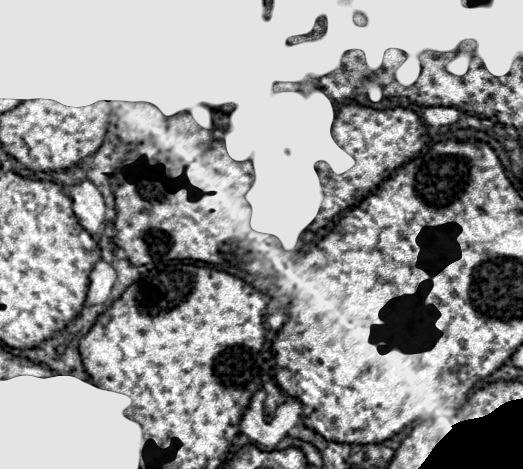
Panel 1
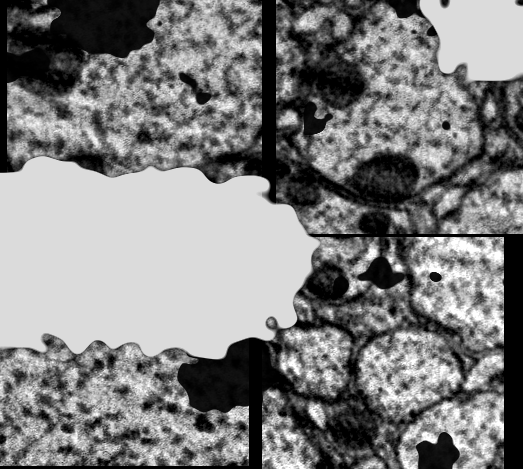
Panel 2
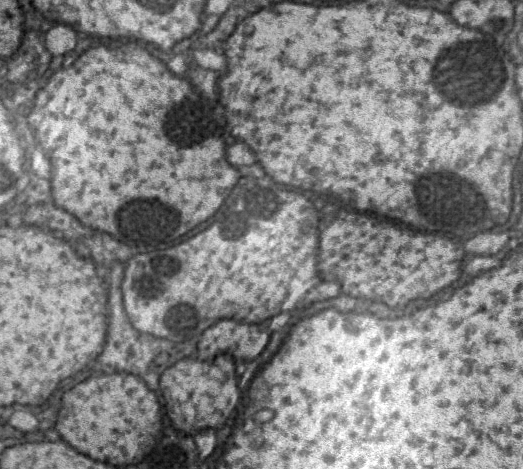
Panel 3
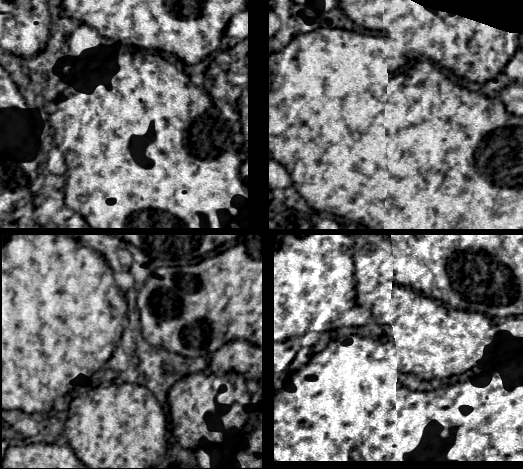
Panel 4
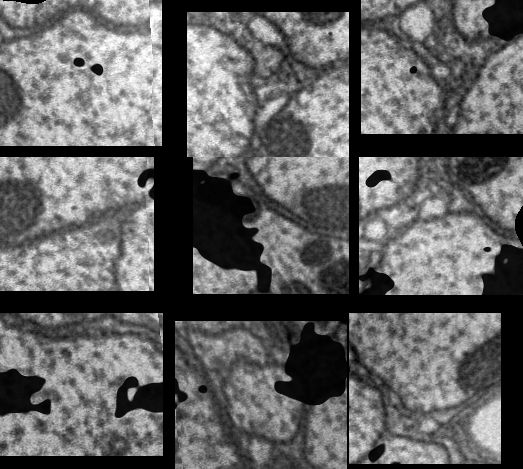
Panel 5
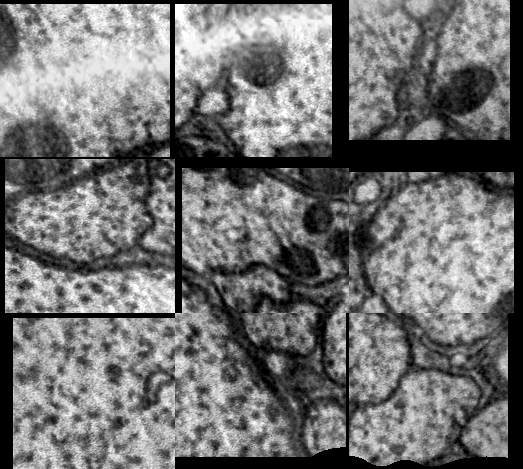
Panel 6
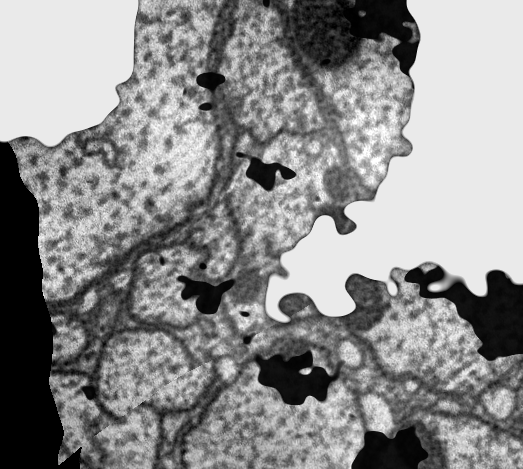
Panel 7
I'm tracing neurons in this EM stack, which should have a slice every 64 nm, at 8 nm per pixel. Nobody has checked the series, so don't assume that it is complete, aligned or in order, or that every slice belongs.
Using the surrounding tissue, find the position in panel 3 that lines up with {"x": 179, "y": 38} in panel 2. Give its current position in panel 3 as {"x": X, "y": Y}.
{"x": 333, "y": 68}

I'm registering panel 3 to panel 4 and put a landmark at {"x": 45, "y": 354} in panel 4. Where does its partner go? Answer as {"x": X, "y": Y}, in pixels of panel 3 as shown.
{"x": 34, "y": 347}

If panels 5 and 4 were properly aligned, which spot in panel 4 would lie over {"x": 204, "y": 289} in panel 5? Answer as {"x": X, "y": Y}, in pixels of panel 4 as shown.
{"x": 309, "y": 318}

